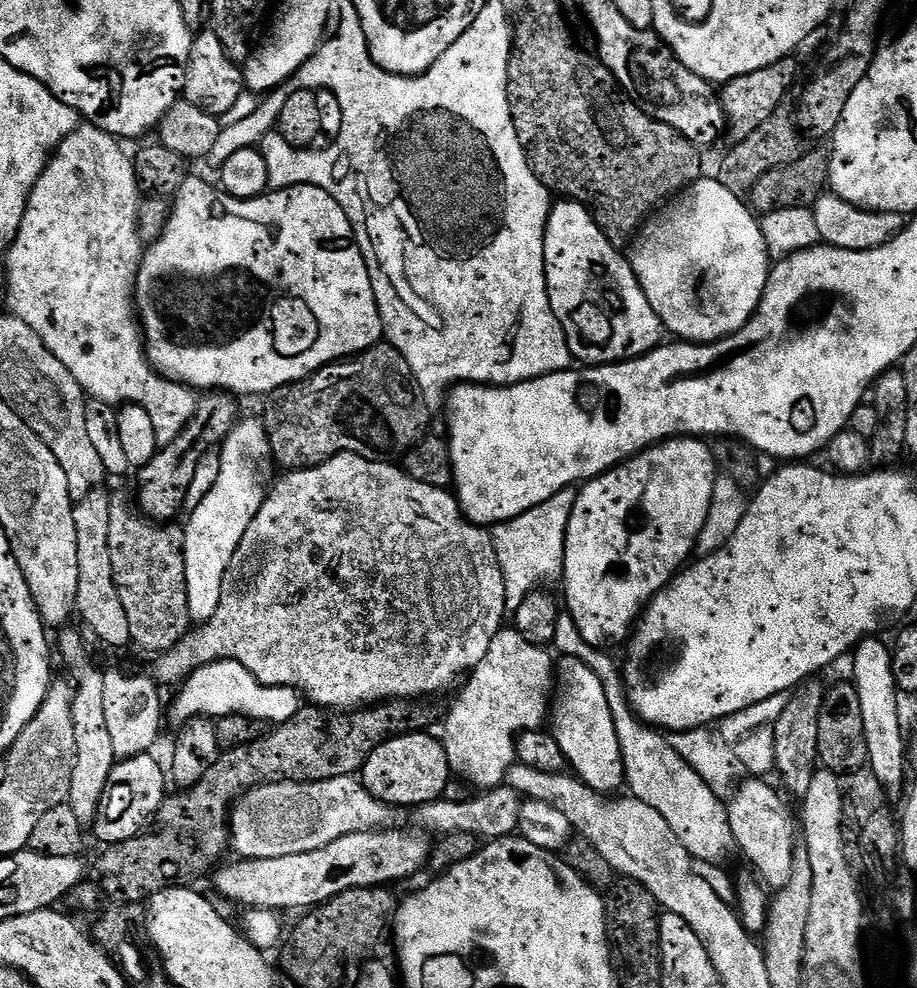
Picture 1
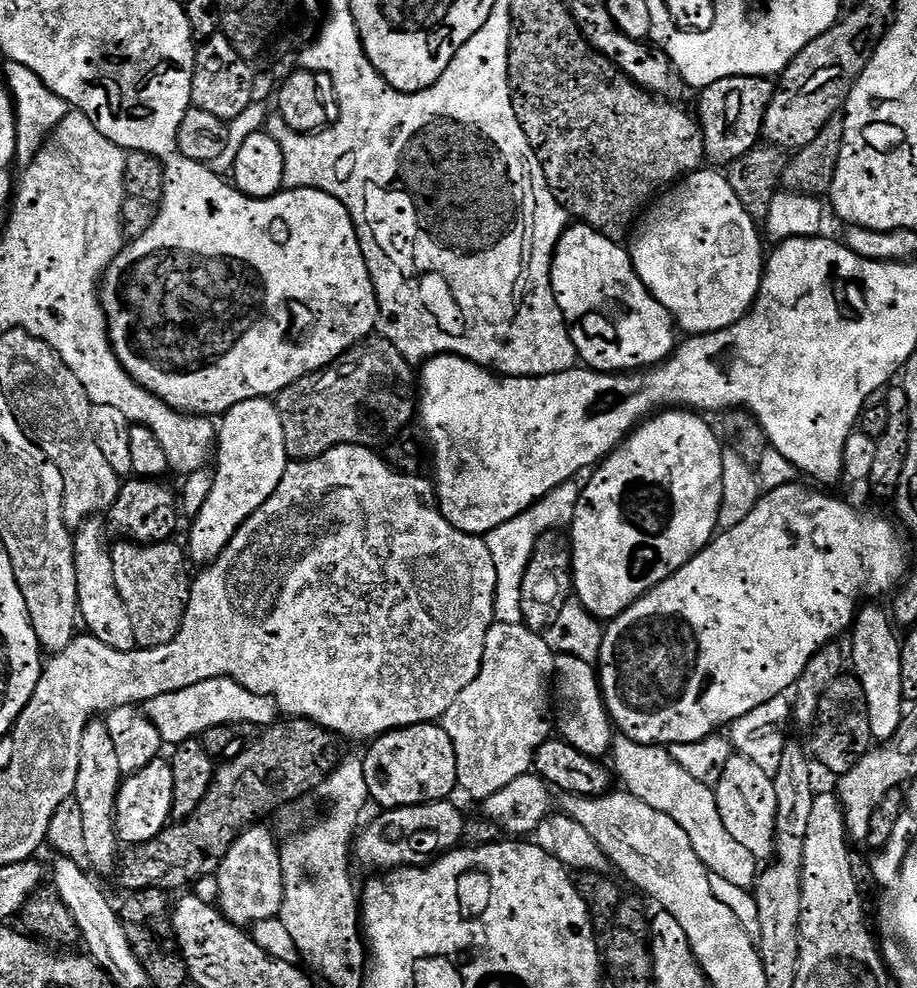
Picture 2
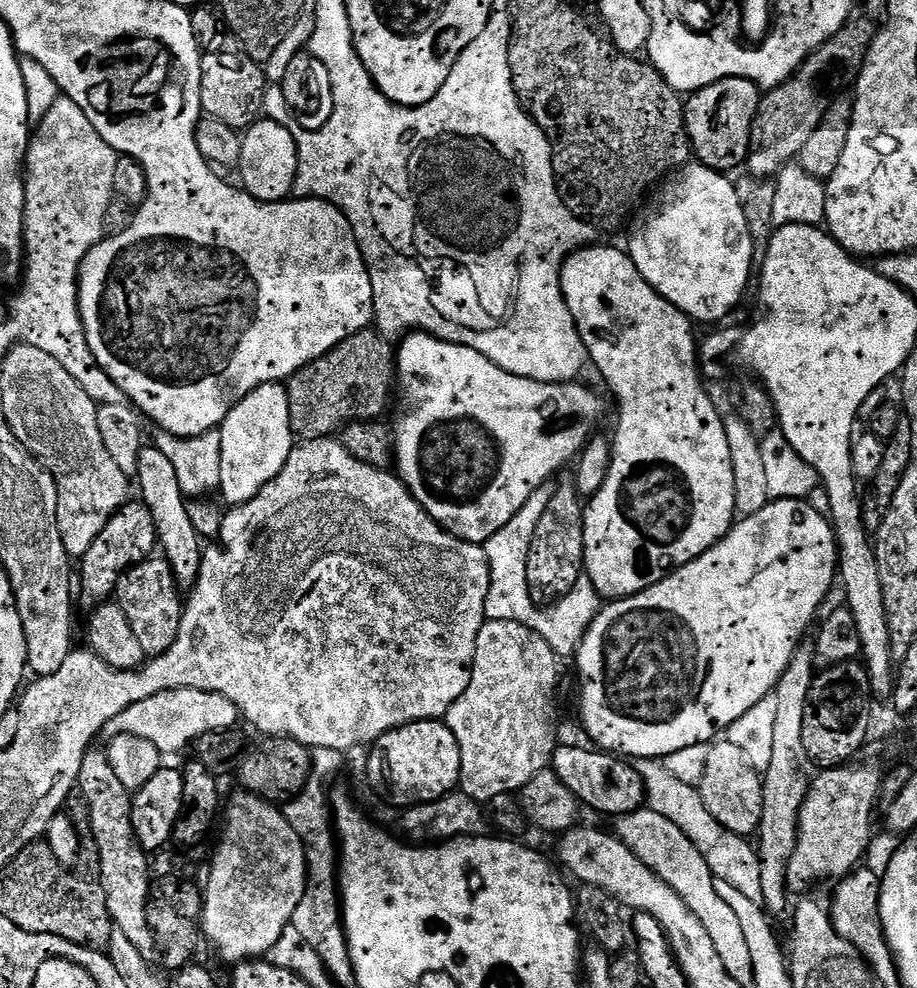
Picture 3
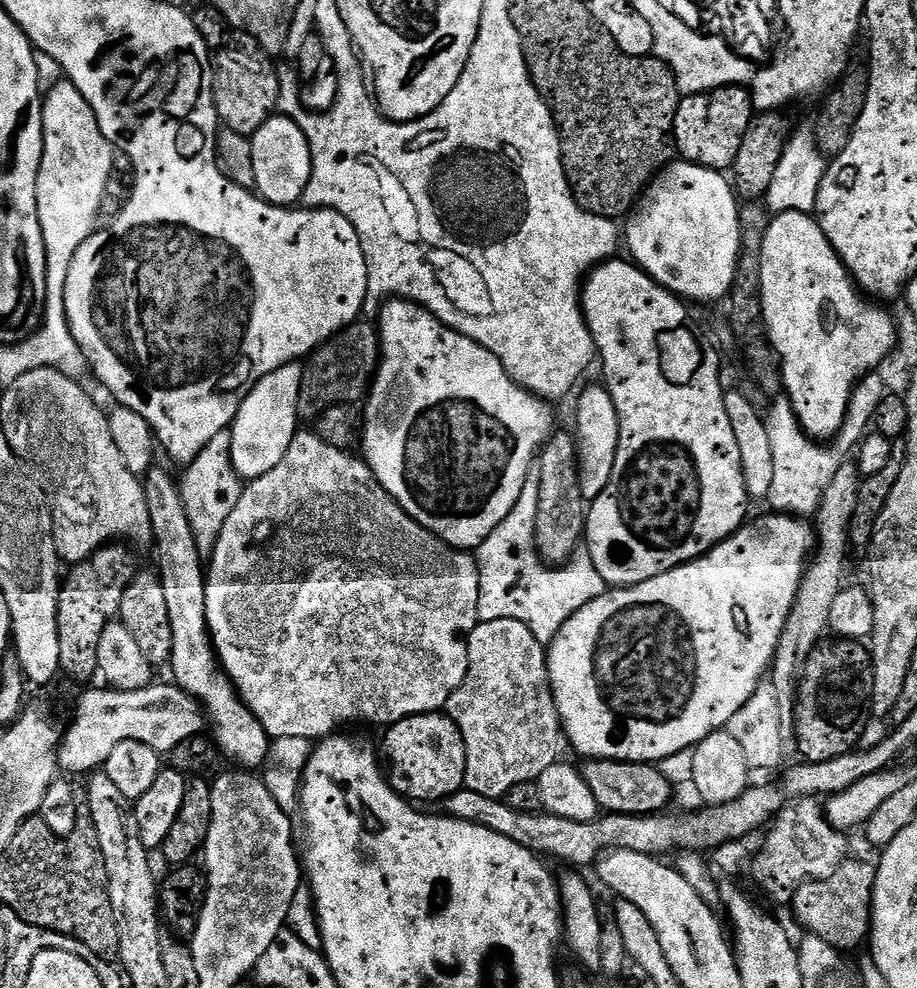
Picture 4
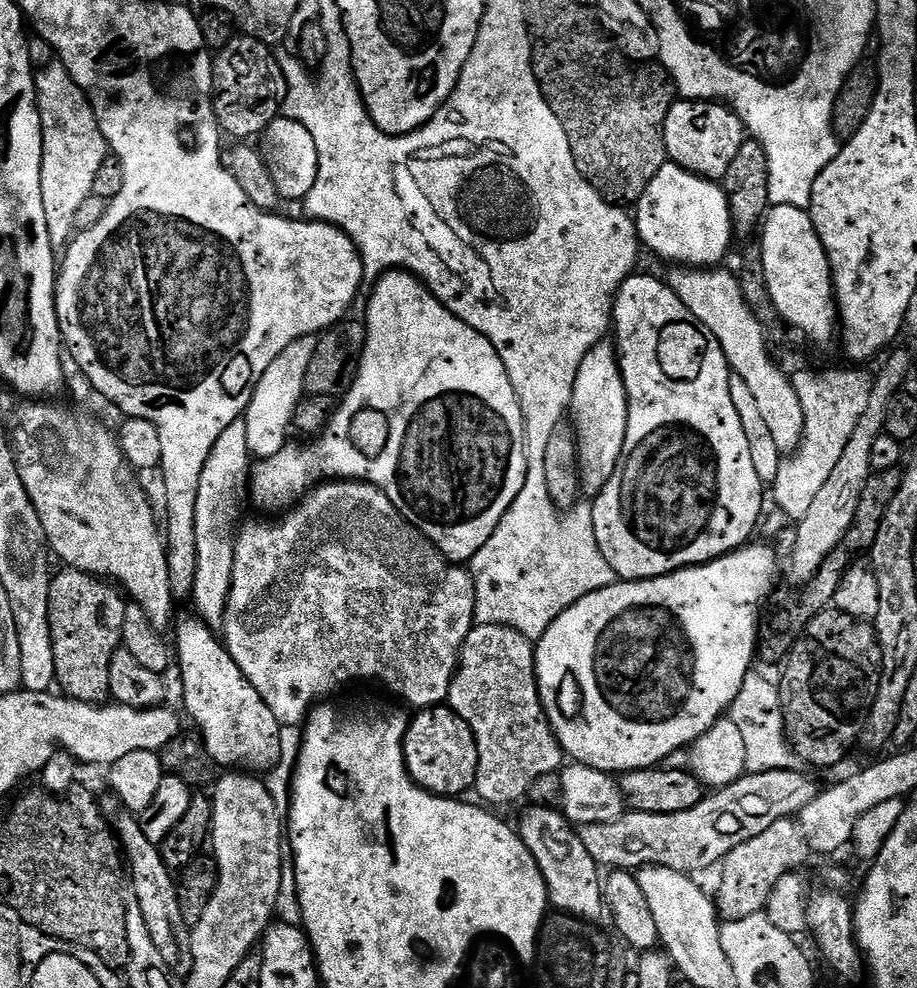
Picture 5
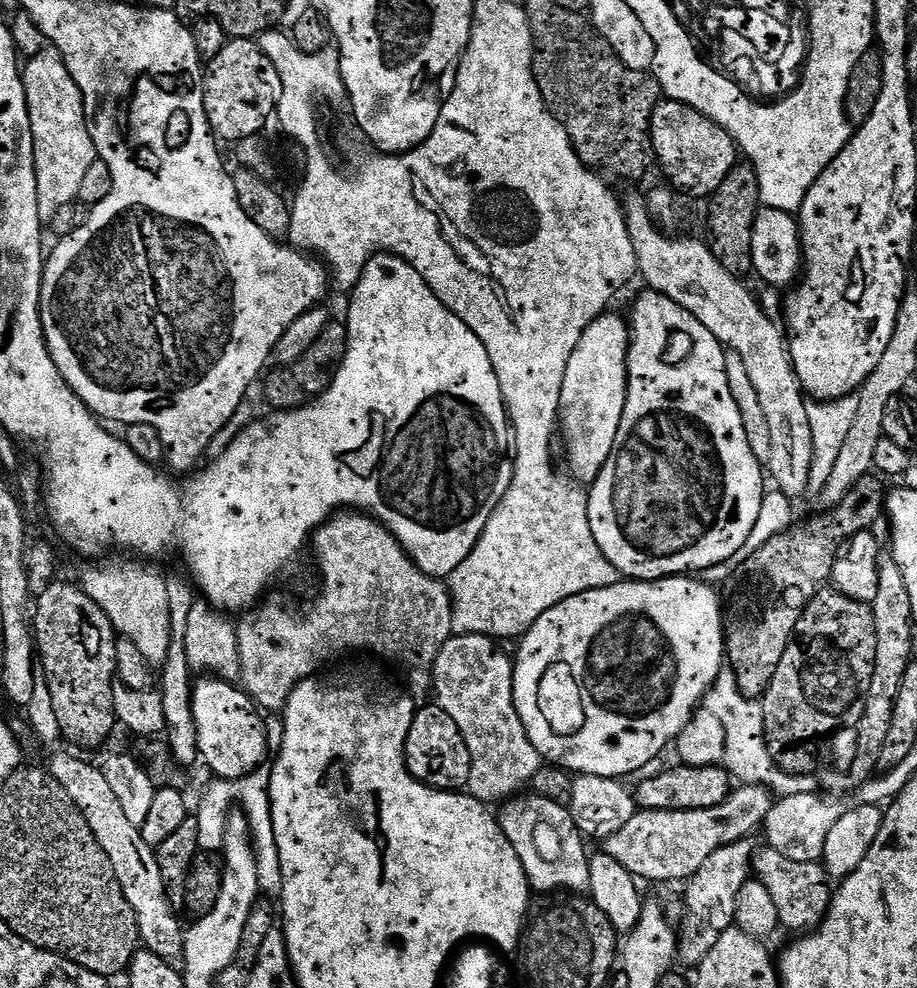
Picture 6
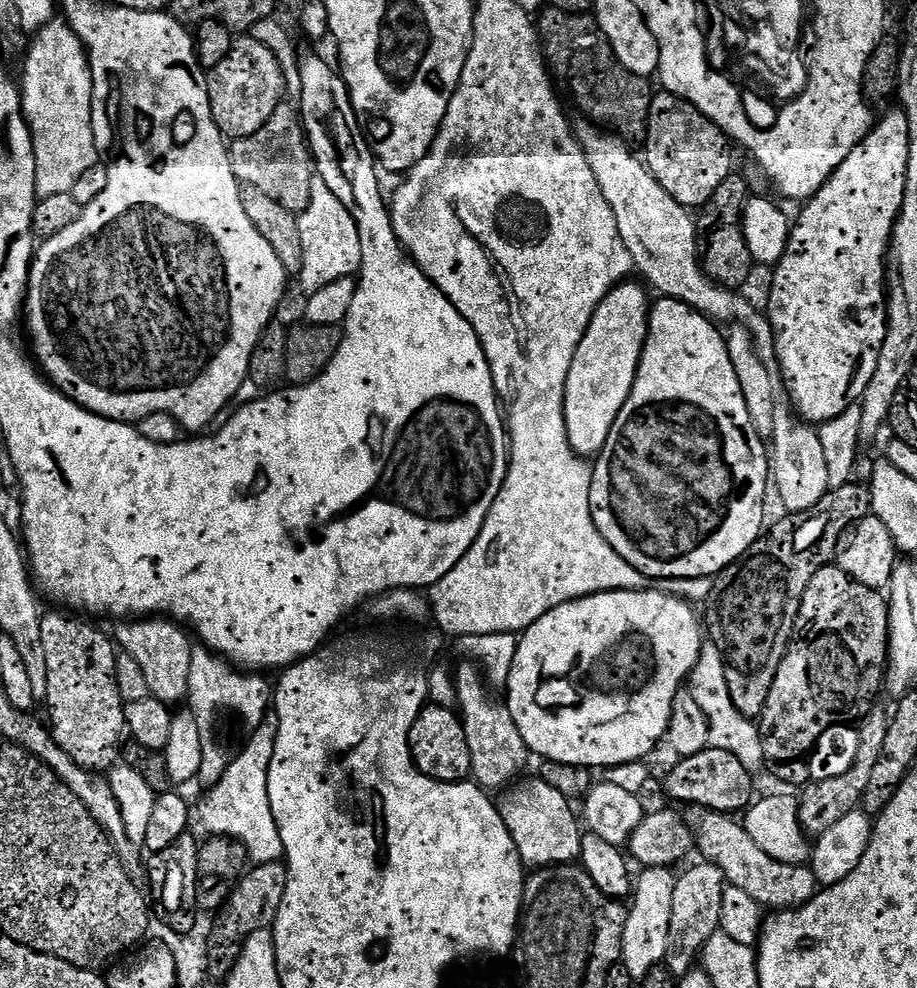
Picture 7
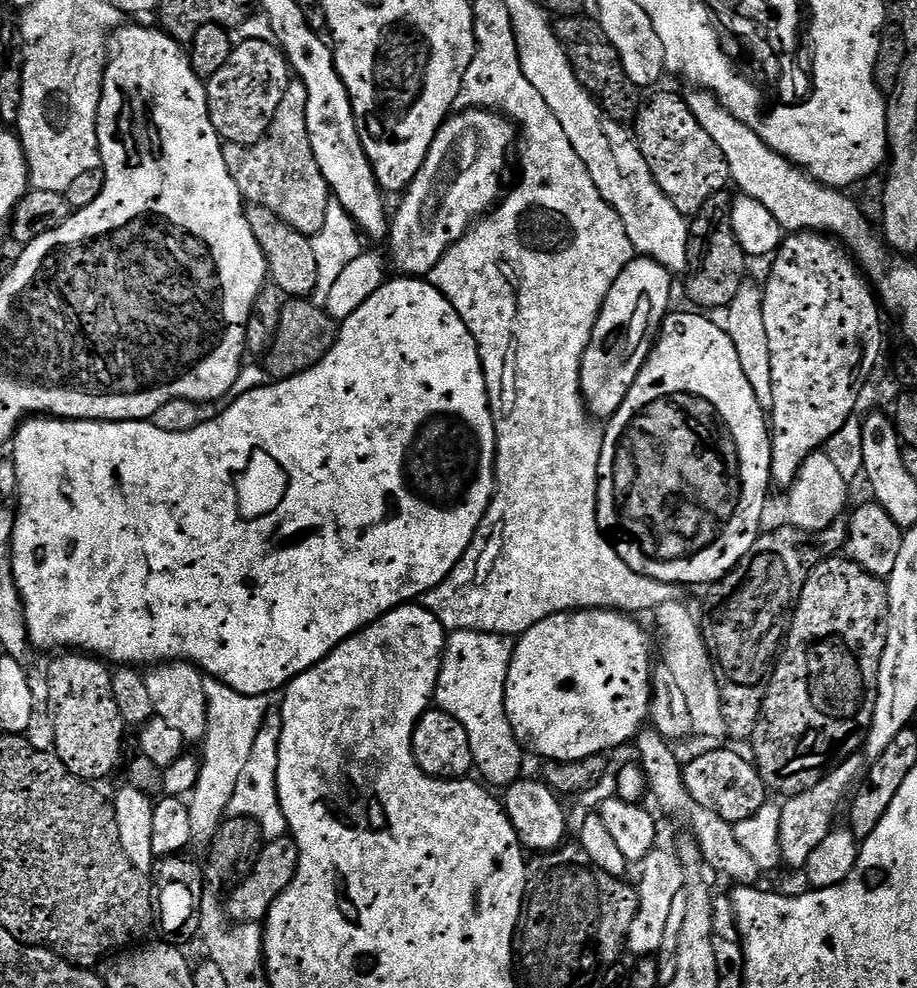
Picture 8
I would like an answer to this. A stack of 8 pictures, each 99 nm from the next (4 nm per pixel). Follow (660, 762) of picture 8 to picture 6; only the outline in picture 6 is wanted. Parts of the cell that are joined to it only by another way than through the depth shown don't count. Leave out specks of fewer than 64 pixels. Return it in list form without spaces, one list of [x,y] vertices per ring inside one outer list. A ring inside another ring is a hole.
[[[771,846],[757,851],[754,856],[754,872],[760,883],[770,890],[774,898],[774,906],[778,913],[778,920],[784,924],[792,934],[804,934],[809,930],[819,928],[828,913],[834,895],[834,884],[820,862],[794,862],[794,858],[786,858]]]

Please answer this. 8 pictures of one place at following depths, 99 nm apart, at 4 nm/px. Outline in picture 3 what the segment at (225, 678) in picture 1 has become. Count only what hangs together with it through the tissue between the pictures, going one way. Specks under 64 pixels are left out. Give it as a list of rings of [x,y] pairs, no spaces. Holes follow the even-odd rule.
[[[179,688],[159,692],[144,702],[134,702],[113,718],[106,728],[112,736],[134,734],[138,738],[146,738],[146,742],[154,742],[154,746],[158,746],[161,754],[168,754],[182,751],[187,744],[188,747],[195,745],[198,737],[207,732],[235,729],[236,720],[238,713],[230,698],[206,690]]]

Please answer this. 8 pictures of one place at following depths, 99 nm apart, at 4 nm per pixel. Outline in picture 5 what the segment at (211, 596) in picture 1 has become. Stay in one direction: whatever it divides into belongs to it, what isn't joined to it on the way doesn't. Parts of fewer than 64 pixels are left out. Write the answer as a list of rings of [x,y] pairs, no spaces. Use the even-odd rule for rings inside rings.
[[[314,335],[303,336],[290,342],[290,346],[286,346],[286,350],[282,350],[282,354],[278,354],[278,358],[270,362],[266,374],[262,374],[252,395],[252,401],[248,403],[248,410],[242,417],[246,422],[248,451],[257,461],[278,454],[284,449],[284,445],[289,443],[288,432],[290,433],[292,428],[294,410],[306,395],[306,370],[310,370],[310,361],[314,358],[314,350],[318,350],[319,341],[320,336]]]

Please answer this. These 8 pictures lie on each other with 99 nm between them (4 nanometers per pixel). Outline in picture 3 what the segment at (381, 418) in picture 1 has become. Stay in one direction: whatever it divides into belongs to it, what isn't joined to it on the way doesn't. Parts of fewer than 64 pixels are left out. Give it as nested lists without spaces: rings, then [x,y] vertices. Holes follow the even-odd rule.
[[[375,330],[356,332],[348,336],[338,346],[334,346],[324,356],[319,356],[305,368],[299,368],[295,374],[288,377],[288,401],[290,402],[290,426],[293,437],[301,441],[322,440],[332,438],[339,433],[345,424],[356,420],[379,421],[380,416],[388,408],[388,399],[394,396],[394,381],[396,379],[396,352],[387,339]]]

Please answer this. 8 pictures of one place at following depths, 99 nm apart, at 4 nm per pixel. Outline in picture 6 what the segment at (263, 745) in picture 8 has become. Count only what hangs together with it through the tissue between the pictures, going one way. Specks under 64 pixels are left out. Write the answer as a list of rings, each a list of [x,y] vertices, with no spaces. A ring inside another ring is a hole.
[[[257,770],[251,776],[242,777],[241,780],[213,779],[211,781],[213,784],[205,790],[204,797],[200,800],[200,809],[195,809],[194,815],[198,822],[198,842],[201,849],[206,852],[220,852],[228,832],[228,817],[237,807],[236,800],[240,800],[239,807],[248,818],[248,828],[258,862],[261,893],[279,898],[282,894],[282,866],[274,838],[272,802],[268,798],[269,777],[262,773],[263,771]]]

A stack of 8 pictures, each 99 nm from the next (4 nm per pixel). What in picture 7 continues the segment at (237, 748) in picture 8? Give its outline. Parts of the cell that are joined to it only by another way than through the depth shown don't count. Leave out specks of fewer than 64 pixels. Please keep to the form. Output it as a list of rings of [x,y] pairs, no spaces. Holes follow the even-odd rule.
[[[196,646],[193,647],[192,650],[192,657],[190,658],[190,686],[188,687],[188,699],[186,701],[187,707],[192,711],[194,714],[194,718],[198,722],[198,730],[202,730],[202,770],[200,771],[198,780],[199,783],[204,783],[204,786],[211,786],[217,784],[218,781],[222,778],[222,774],[228,768],[228,763],[230,761],[229,753],[224,753],[224,748],[222,745],[216,741],[216,727],[220,724],[220,712],[233,712],[234,715],[237,716],[238,719],[241,720],[242,723],[245,724],[248,730],[257,728],[258,725],[262,722],[262,718],[269,712],[269,710],[273,707],[274,704],[274,688],[273,685],[270,683],[267,684],[266,681],[263,680],[263,675],[257,674],[255,671],[252,670],[241,670],[237,665],[233,664],[230,660],[225,660],[223,656],[215,653],[212,651],[211,648],[205,648],[203,646]]]

